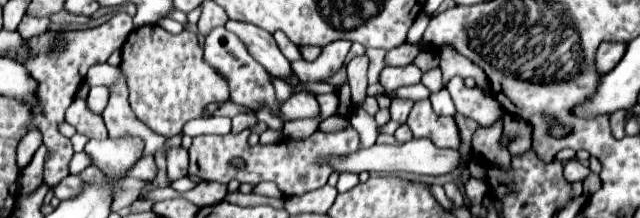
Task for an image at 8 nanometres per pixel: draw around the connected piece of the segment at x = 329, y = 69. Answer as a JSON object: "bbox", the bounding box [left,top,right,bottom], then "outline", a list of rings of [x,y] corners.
{"bbox":[292,41,352,83],"outline":[[[334,41],[326,47],[322,47],[322,55],[316,61],[312,61],[312,63],[294,61],[292,69],[294,69],[296,77],[300,79],[300,83],[308,83],[308,81],[322,83],[328,77],[336,75],[340,71],[340,67],[344,65],[344,59],[350,51],[350,45],[352,43],[348,43],[348,41]]]}

